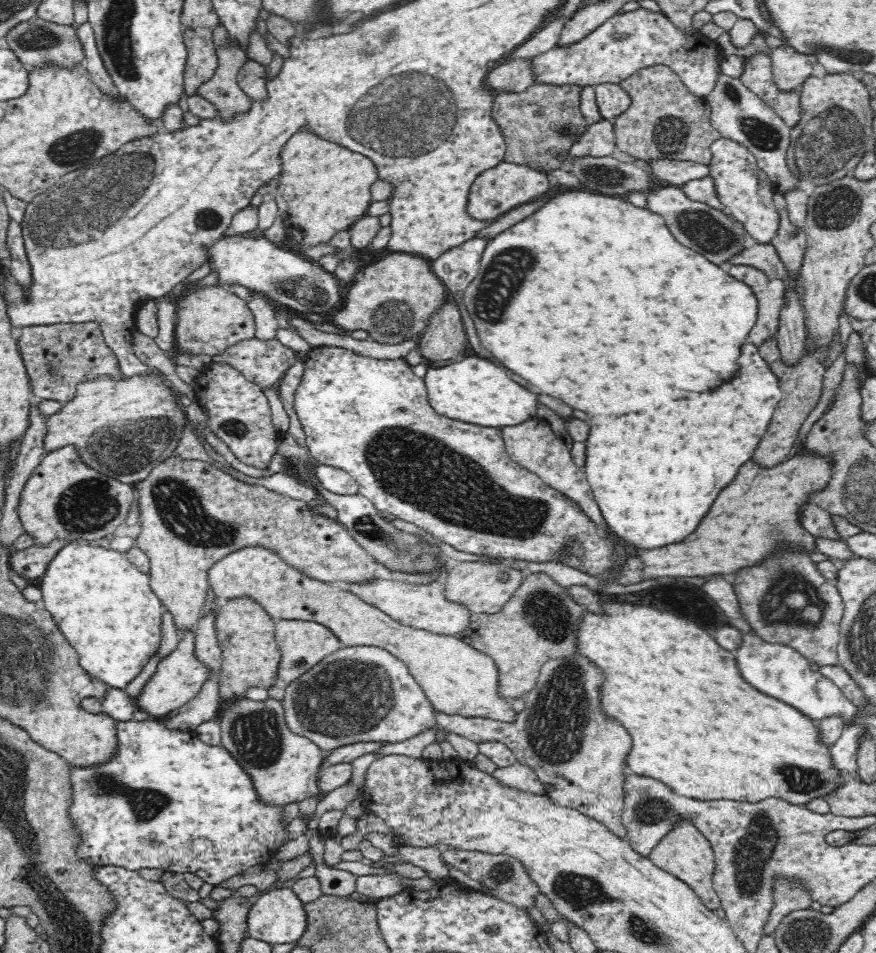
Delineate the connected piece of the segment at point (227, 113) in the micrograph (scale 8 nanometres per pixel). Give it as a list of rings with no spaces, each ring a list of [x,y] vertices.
[[[222,24],[214,30],[219,66],[214,77],[198,90],[198,95],[220,109],[224,119],[231,117],[236,111],[245,111],[251,105],[251,98],[240,88],[237,81],[240,70],[249,61],[247,54],[242,48],[234,49],[230,45],[223,49],[218,48],[220,44],[229,43],[228,35]]]

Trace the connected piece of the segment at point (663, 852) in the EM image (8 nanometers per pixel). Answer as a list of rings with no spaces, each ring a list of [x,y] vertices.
[[[678,822],[668,836],[651,850],[649,859],[658,868],[672,873],[676,878],[684,881],[699,897],[700,900],[712,911],[721,906],[717,892],[715,891],[712,875],[715,869],[715,858],[711,844],[689,822]]]

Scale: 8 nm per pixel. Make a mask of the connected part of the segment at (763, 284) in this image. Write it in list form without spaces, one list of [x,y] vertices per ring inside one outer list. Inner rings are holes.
[[[732,265],[731,267],[726,267],[726,272],[732,277],[741,280],[744,284],[747,284],[755,294],[758,310],[755,325],[752,327],[750,336],[748,336],[750,342],[754,346],[762,346],[768,340],[777,340],[776,332],[780,328],[780,312],[782,312],[784,300],[786,300],[786,285],[784,285],[784,280],[767,276],[762,270],[752,265]]]

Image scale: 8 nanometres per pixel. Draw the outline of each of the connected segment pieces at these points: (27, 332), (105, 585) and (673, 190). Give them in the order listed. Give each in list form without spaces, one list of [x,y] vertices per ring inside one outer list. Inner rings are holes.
[[[58,323],[22,327],[16,332],[16,341],[29,378],[29,386],[37,400],[57,400],[62,403],[72,400],[77,385],[100,376],[116,382],[126,376],[120,371],[118,359],[106,344],[100,323]]]
[[[71,542],[60,548],[40,578],[39,589],[46,609],[77,650],[80,666],[110,687],[126,688],[159,650],[164,606],[149,582],[149,573],[141,572],[130,563],[126,554],[98,544],[79,542]]]
[[[672,185],[656,187],[647,191],[645,195],[646,207],[664,219],[667,229],[680,244],[703,254],[717,265],[726,267],[725,264],[730,257],[758,243],[730,215],[707,204],[690,200],[680,187]]]

